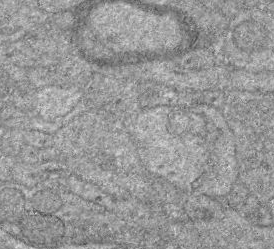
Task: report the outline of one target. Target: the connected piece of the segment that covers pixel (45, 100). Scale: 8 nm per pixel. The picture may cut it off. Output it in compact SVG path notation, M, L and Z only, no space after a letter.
M51 84L36 90L32 115L52 122L69 113L83 98L81 86L58 86Z

